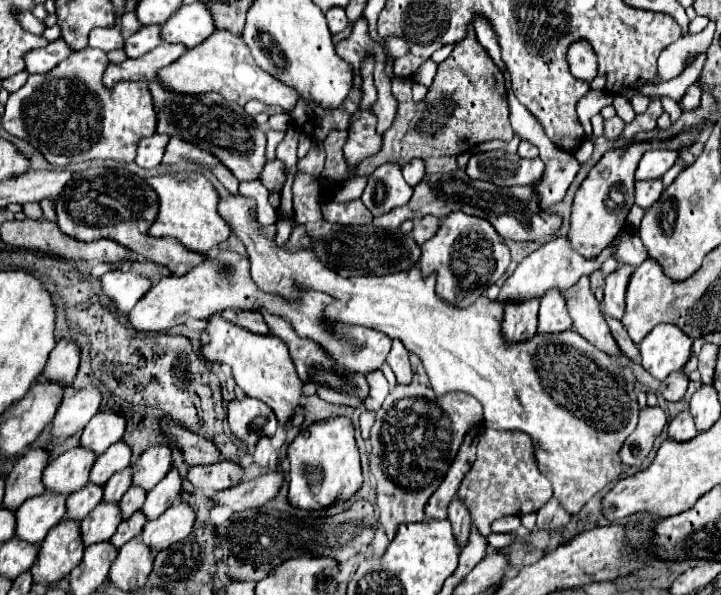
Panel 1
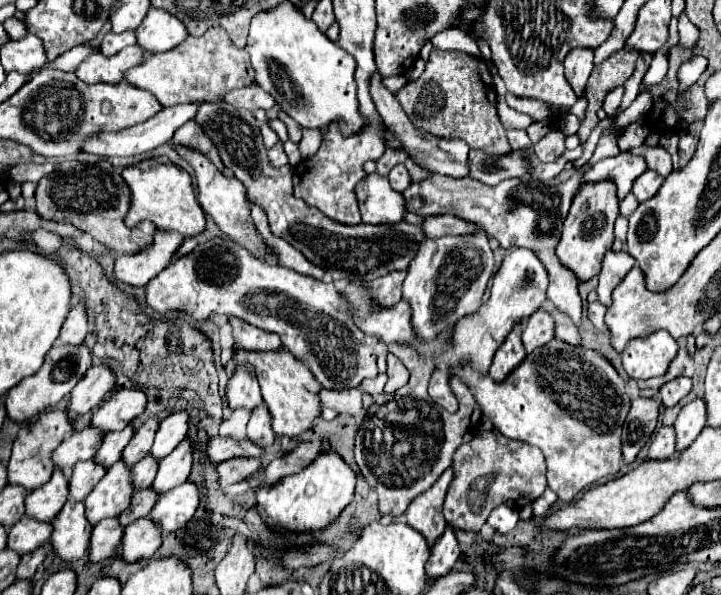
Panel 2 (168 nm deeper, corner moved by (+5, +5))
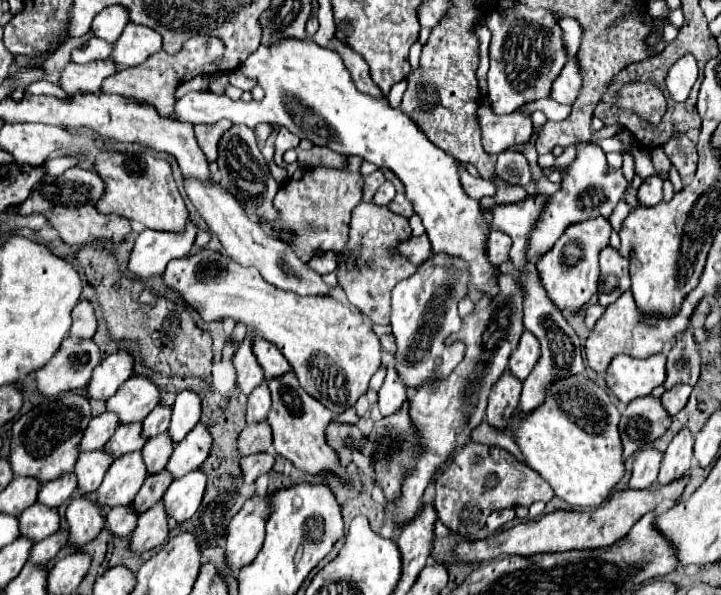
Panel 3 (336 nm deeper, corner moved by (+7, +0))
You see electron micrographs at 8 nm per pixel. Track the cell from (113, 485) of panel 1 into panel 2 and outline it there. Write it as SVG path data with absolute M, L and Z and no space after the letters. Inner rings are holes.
M149 417L143 421L143 425L135 431L133 439L129 441L129 445L123 451L123 461L127 465L135 465L141 457L145 457L151 449L151 441L155 439L155 429L159 429L159 419L157 417Z

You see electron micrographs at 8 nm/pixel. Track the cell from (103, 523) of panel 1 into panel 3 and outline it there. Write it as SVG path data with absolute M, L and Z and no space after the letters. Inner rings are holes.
M141 452L125 454L123 458L117 458L95 494L95 504L103 510L115 508L115 506L129 506L139 492L141 484L147 478L147 470L141 458Z

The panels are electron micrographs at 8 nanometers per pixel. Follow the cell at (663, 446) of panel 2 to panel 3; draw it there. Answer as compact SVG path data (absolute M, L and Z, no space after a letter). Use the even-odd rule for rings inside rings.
M657 448L639 452L633 462L633 474L631 474L629 486L631 488L649 488L657 480L657 474L661 468L661 458L663 458L663 452Z

